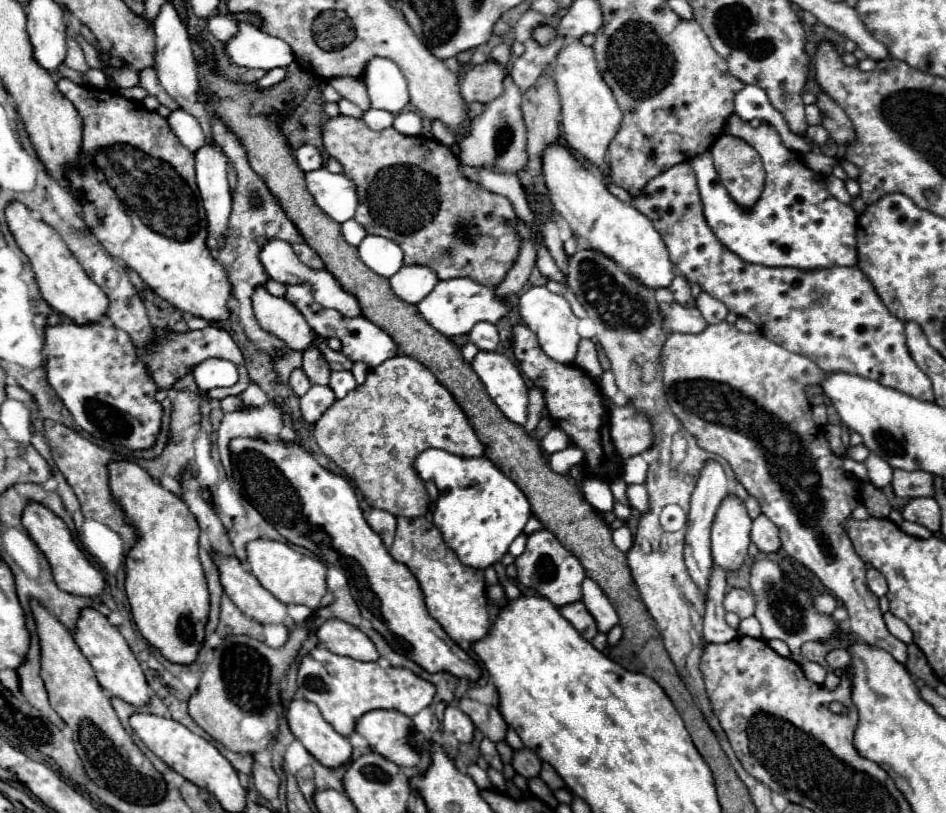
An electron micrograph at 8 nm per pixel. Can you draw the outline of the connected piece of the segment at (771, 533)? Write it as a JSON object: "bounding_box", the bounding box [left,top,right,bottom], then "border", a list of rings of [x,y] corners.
{"bounding_box":[751,514,781,554],"border":[[[761,514],[759,518],[753,520],[751,542],[759,548],[759,552],[765,552],[765,554],[777,552],[779,546],[781,546],[781,542],[779,542],[779,530],[775,530],[775,526],[769,522],[769,518],[765,518]]]}

